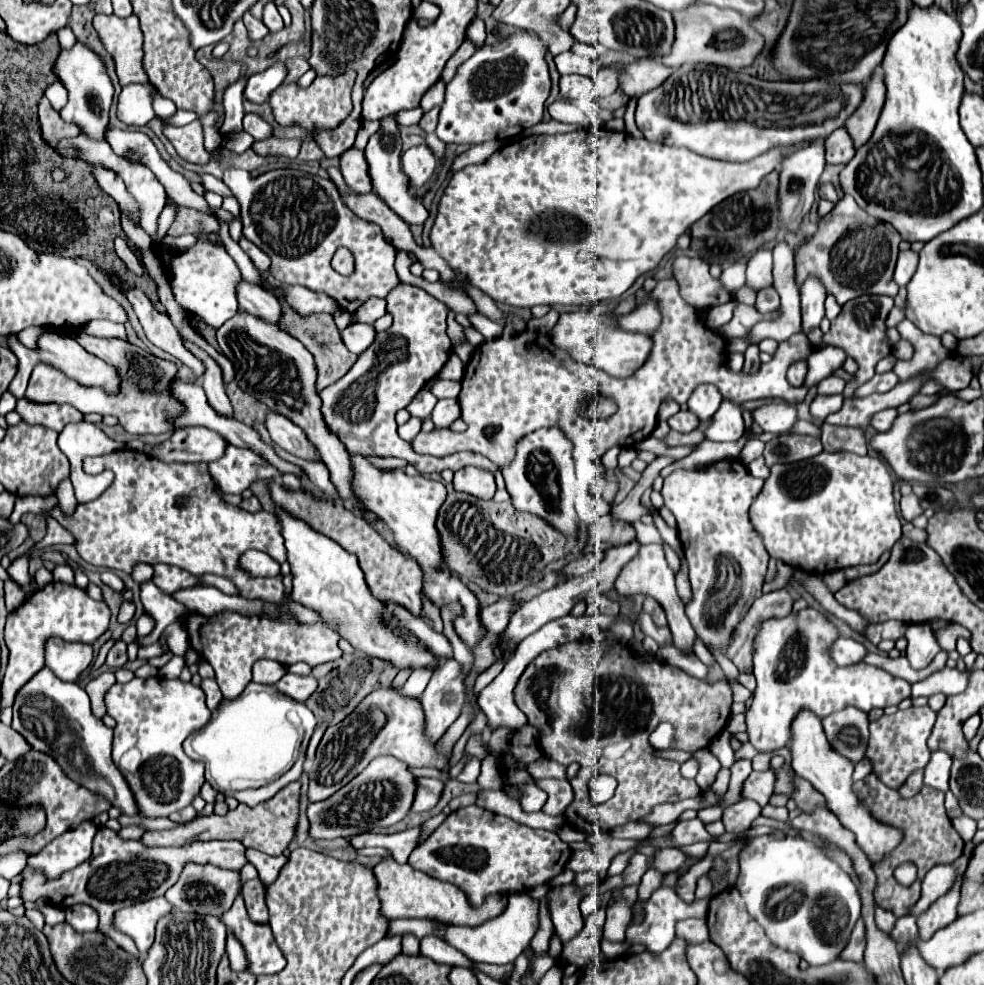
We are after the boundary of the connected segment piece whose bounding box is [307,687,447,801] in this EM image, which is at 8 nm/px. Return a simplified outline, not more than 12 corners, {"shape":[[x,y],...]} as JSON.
{"shape":[[369,693],[327,727],[309,801],[331,797],[381,755],[441,769],[419,701]]}

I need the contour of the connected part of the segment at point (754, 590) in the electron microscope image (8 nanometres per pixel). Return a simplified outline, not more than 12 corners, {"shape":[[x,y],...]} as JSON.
{"shape":[[739,461],[673,471],[705,647],[727,657],[769,553],[747,515],[761,493]]}

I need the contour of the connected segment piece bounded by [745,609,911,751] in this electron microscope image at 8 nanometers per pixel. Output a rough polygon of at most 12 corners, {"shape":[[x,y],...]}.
{"shape":[[817,609],[763,621],[749,743],[775,751],[809,709],[899,705],[911,683],[831,659]]}

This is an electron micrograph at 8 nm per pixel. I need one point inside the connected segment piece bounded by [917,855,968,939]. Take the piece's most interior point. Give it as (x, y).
(944, 911)

